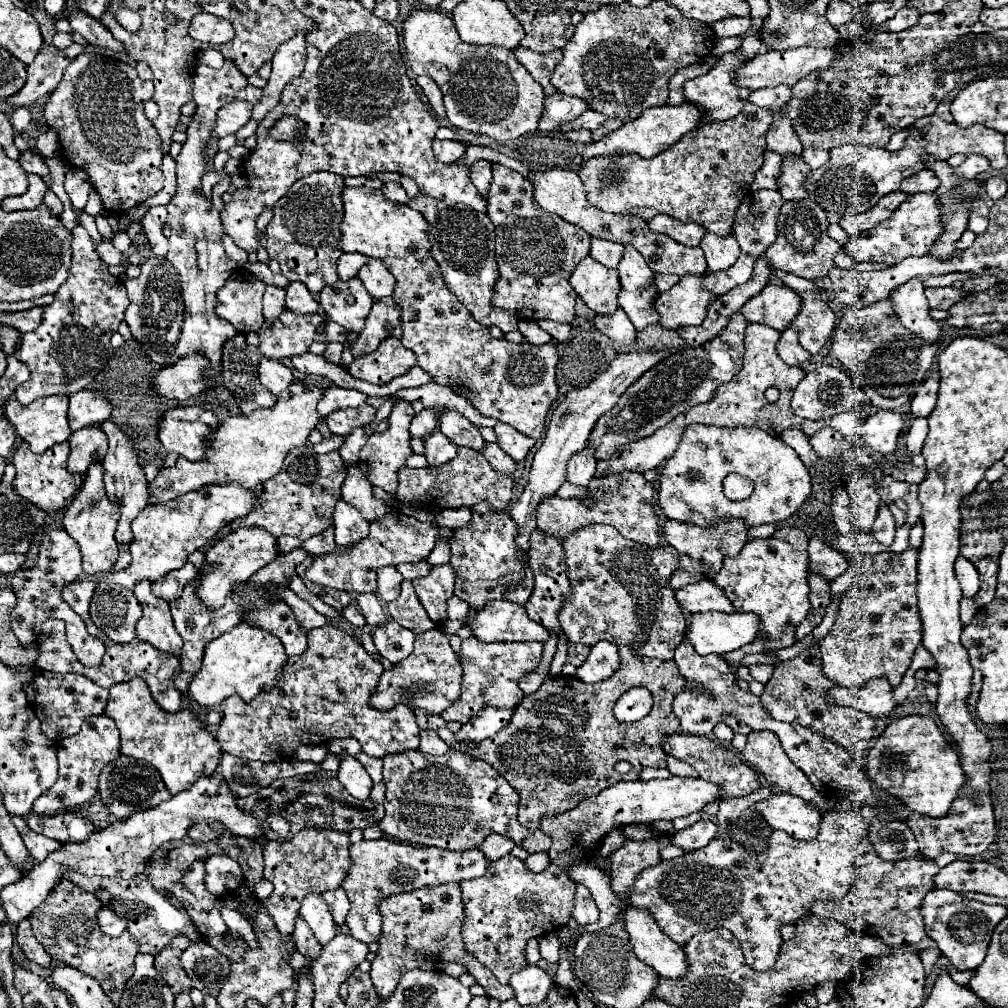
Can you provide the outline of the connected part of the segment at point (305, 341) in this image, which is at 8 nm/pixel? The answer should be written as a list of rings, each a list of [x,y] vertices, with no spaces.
[[[284,310],[272,328],[264,324],[258,332],[258,352],[266,358],[276,358],[282,362],[286,362],[290,356],[304,354],[308,352],[308,346],[312,344],[314,334],[322,322],[324,318],[320,314],[296,316],[294,312]]]

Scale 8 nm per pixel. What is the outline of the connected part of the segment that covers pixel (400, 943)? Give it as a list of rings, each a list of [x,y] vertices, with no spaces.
[[[444,884],[444,886],[432,886],[422,888],[416,892],[404,892],[400,896],[390,896],[380,902],[382,912],[382,936],[378,940],[378,952],[376,960],[372,962],[372,982],[380,996],[390,996],[400,980],[400,976],[412,968],[418,968],[426,960],[434,962],[458,962],[466,966],[468,974],[476,978],[480,986],[486,988],[486,994],[490,998],[496,998],[500,1002],[514,998],[512,986],[502,986],[492,972],[480,964],[476,958],[472,958],[462,942],[460,928],[464,920],[464,904],[460,900],[460,888],[458,884]]]

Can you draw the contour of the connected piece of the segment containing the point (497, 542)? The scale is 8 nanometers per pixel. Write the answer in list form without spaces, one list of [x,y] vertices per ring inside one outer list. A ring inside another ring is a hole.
[[[478,504],[472,508],[472,522],[464,528],[456,530],[452,540],[452,556],[450,566],[456,572],[454,594],[466,600],[472,608],[482,608],[488,600],[504,598],[504,590],[508,584],[520,580],[524,576],[524,566],[520,564],[520,550],[514,542],[516,524],[508,512],[492,512],[488,504]]]

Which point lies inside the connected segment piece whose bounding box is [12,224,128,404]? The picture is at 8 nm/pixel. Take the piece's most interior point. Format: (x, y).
(67, 350)

